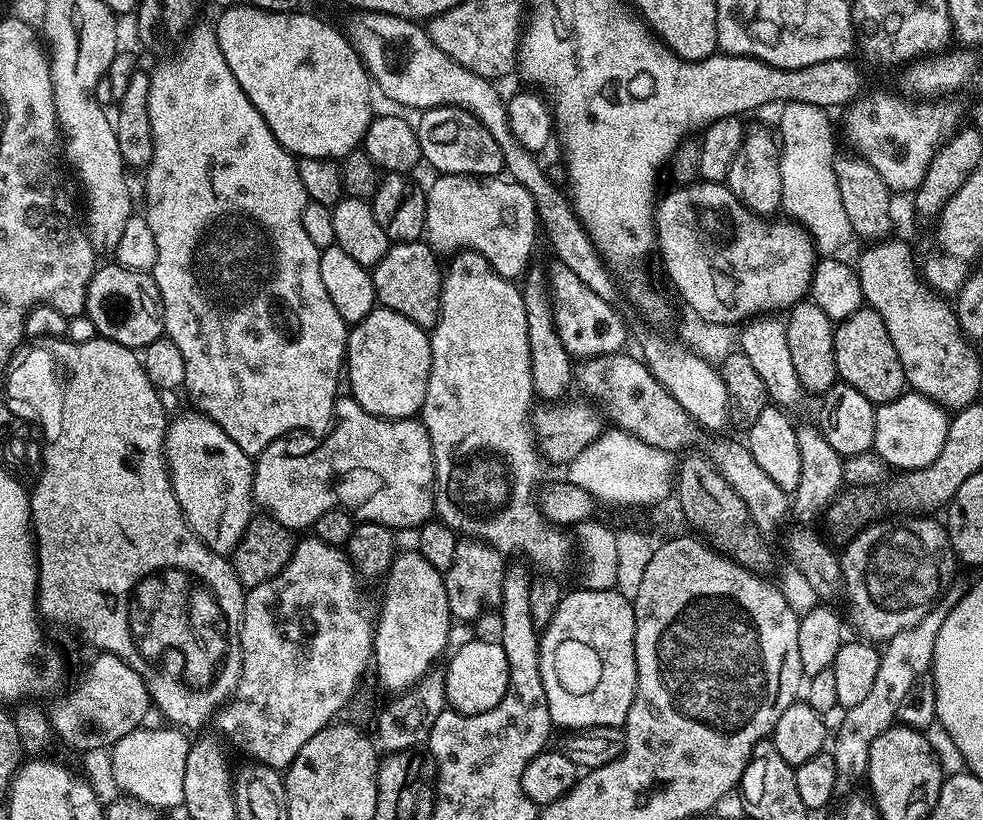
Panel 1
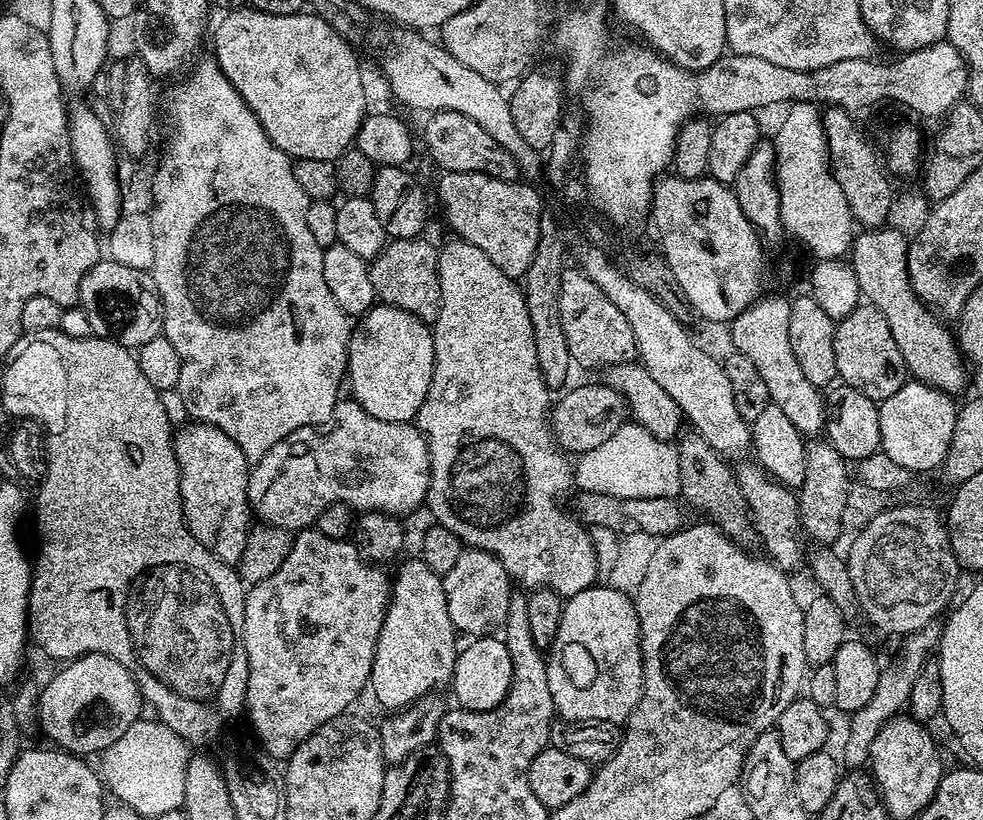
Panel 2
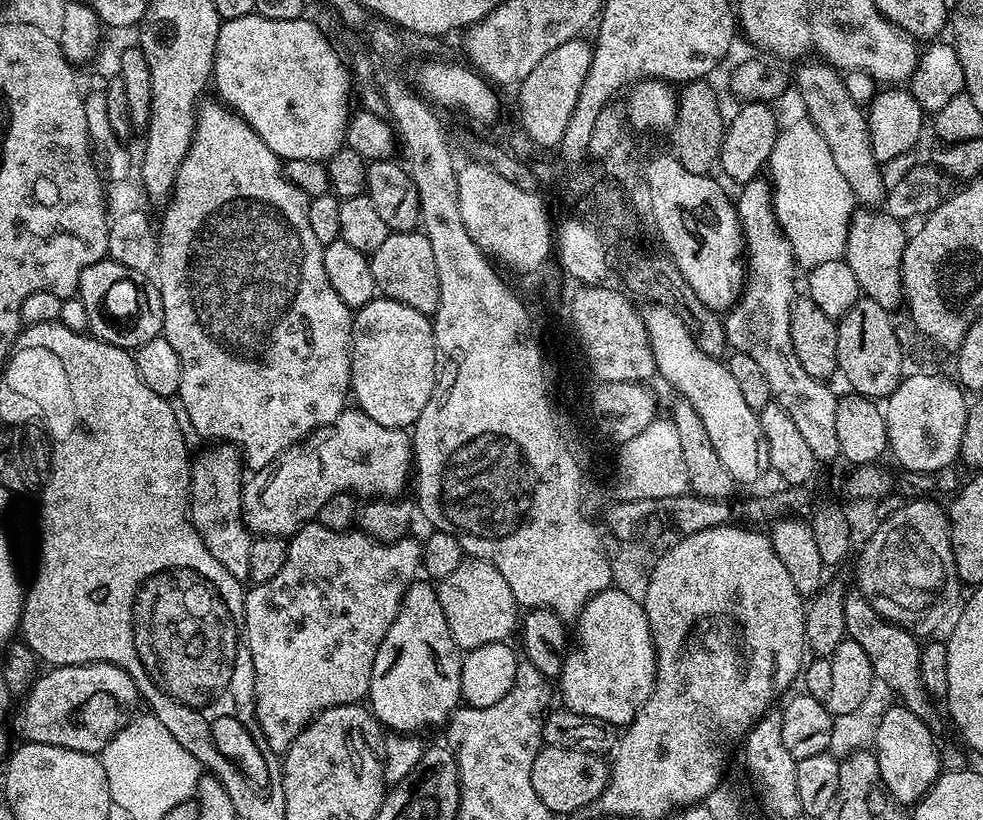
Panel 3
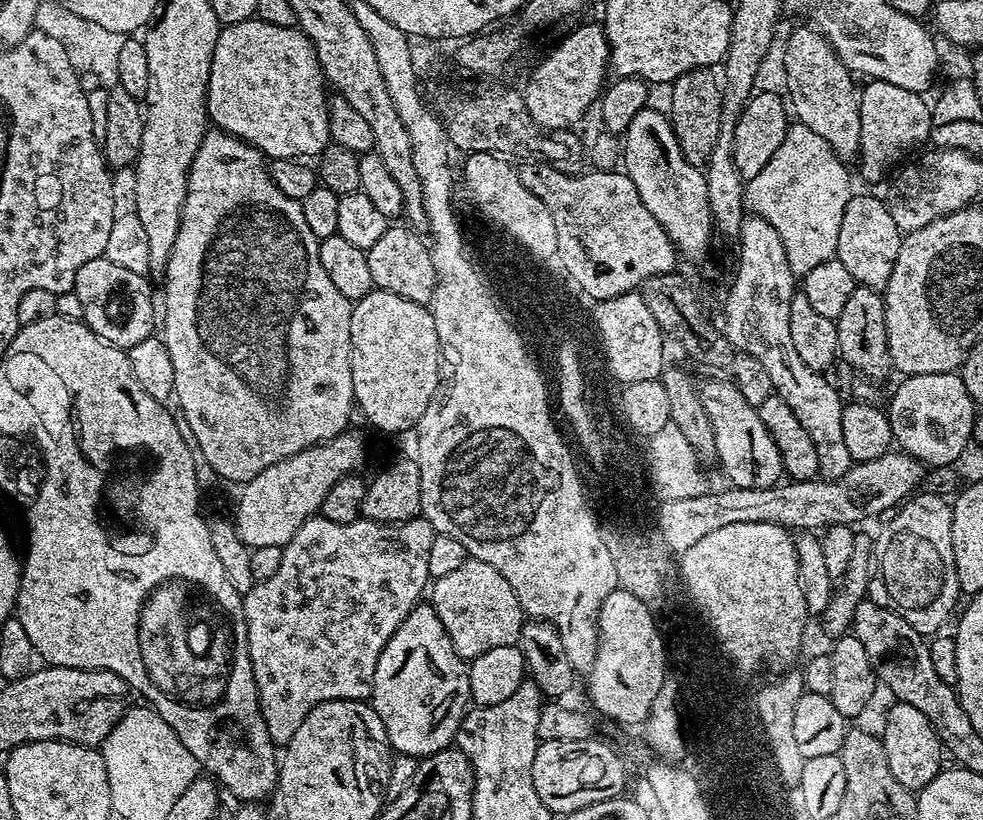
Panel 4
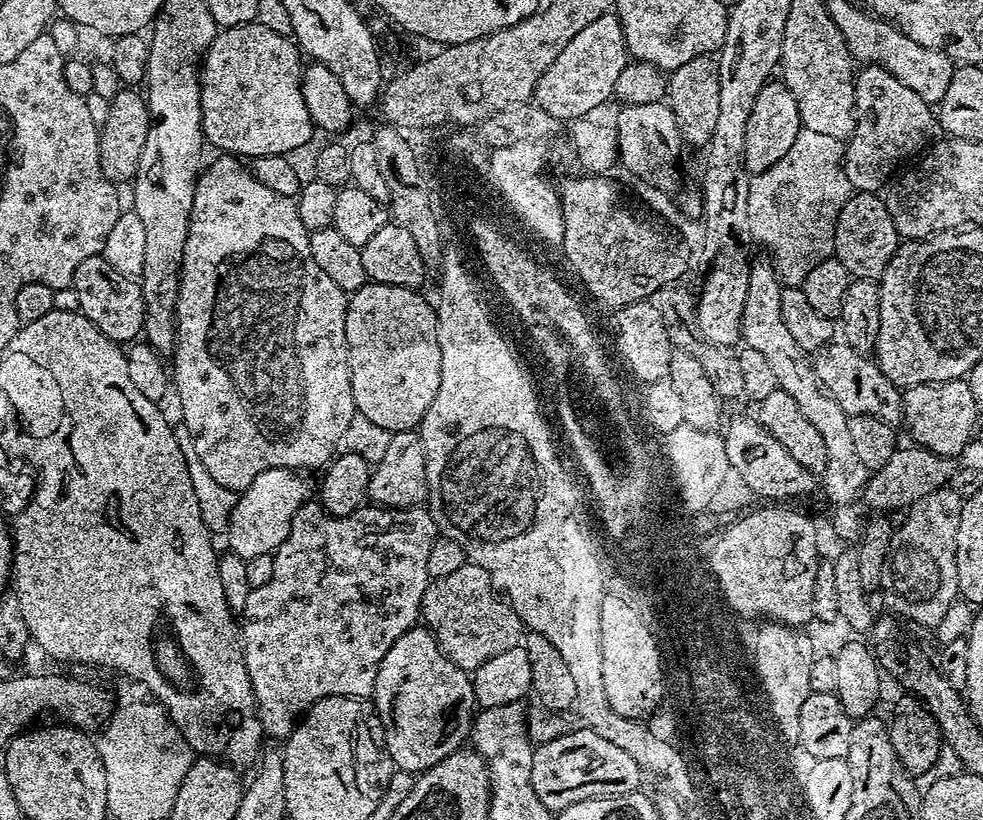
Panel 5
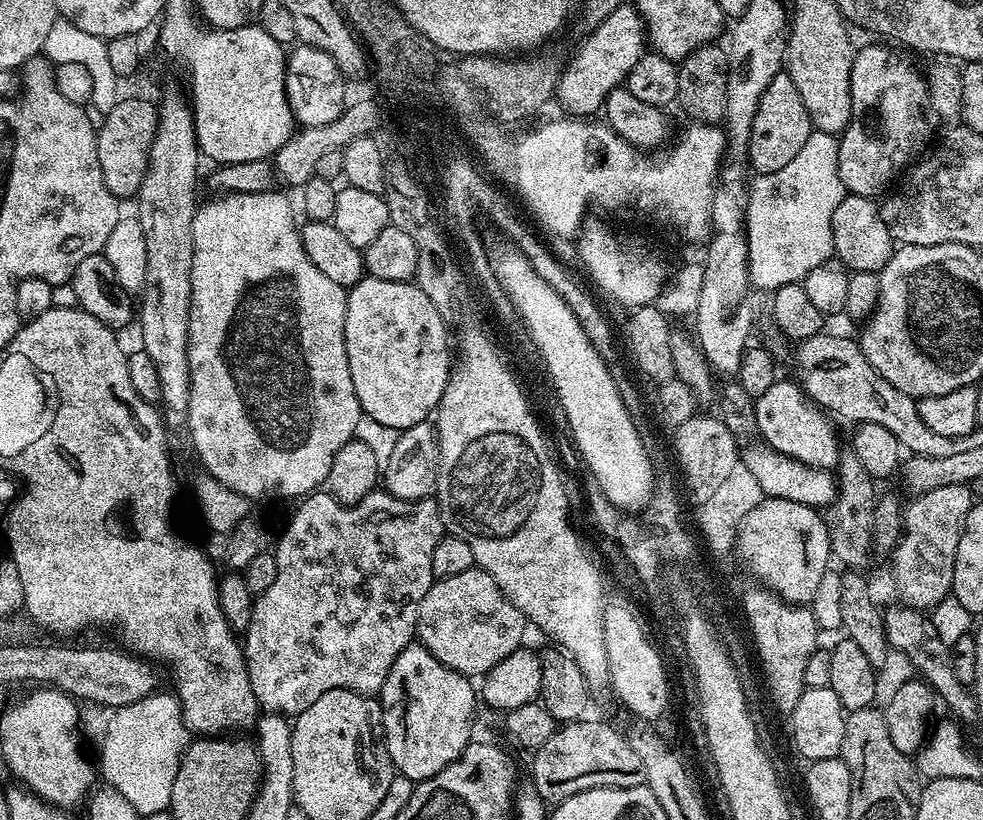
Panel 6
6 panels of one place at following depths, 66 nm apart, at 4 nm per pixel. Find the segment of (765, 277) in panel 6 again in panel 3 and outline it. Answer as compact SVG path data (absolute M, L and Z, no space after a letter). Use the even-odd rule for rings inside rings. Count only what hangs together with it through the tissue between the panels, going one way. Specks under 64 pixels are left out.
M807 118L784 124L766 165L772 186L772 205L797 265L807 270L844 258L846 234L858 205L846 178L842 178L822 134Z

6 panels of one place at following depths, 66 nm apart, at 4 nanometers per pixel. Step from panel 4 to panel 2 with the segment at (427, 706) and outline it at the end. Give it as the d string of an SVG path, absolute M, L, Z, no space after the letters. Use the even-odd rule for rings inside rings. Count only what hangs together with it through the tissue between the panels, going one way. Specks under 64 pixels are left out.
M413 558L408 560L400 569L397 570L396 576L394 572L394 579L392 580L392 597L388 599L388 609L384 615L384 621L382 622L382 630L380 631L380 637L376 643L376 657L372 663L372 679L370 681L370 692L376 695L376 700L382 707L388 708L384 710L399 710L405 708L407 704L413 704L418 698L429 695L439 684L447 685L452 678L452 671L456 665L456 654L458 651L458 633L453 628L450 622L450 610L446 610L446 590L444 589L444 582L442 577L438 574L434 574L434 570L430 570L430 566L426 566L426 562L419 558Z

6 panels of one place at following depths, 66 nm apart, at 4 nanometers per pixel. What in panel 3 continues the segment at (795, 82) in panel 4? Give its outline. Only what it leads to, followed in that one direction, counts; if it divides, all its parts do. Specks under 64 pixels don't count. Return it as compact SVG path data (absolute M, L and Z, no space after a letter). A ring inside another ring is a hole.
M804 62L800 66L796 72L796 88L804 103L803 115L816 127L818 134L822 134L826 146L830 146L830 154L834 154L834 162L842 173L842 178L846 178L857 205L883 205L886 200L886 183L884 184L884 176L880 173L881 161L876 160L872 153L865 109L850 98L844 85L844 76L832 65Z

